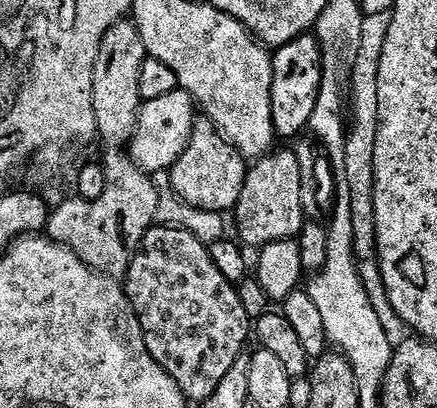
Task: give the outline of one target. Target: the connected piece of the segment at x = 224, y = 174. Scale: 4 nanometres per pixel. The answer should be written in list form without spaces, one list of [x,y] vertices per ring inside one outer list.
[[[194,119],[187,148],[169,169],[171,186],[183,202],[199,210],[211,210],[229,214],[236,209],[239,194],[243,194],[243,182],[247,171],[246,157],[235,146],[231,146],[221,131],[207,119]]]

